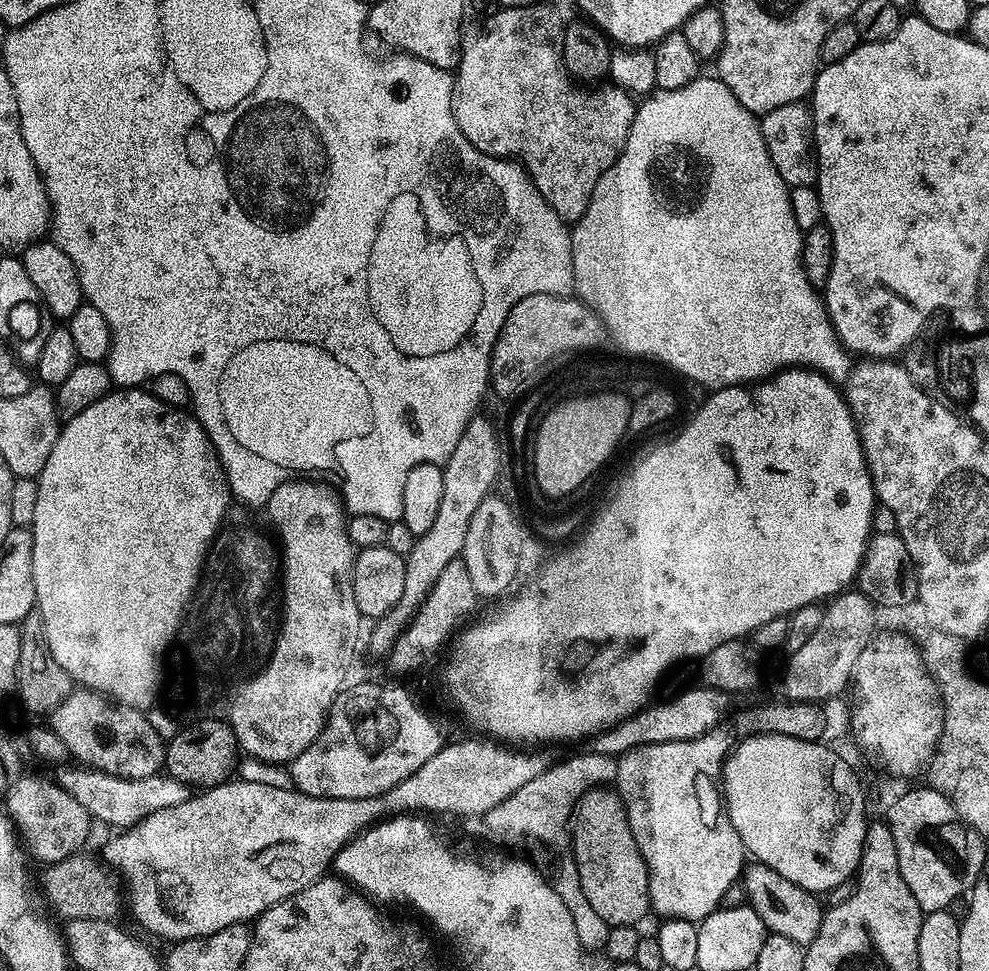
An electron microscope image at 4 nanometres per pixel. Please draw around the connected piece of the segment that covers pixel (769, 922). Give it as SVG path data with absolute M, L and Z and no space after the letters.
M759 862L749 863L745 867L742 883L748 891L748 904L756 911L758 918L762 918L765 929L769 933L782 938L794 938L794 942L805 946L812 944L814 938L818 938L818 930L824 921L825 909L822 907L821 897L815 891L794 886L790 878L782 878L778 870L770 870L768 864Z

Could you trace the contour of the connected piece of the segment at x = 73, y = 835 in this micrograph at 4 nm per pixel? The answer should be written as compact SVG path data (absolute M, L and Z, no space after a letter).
M22 774L11 781L5 791L5 811L17 828L19 835L32 844L33 854L44 864L72 856L81 851L89 834L92 819L76 798L54 781L34 774Z

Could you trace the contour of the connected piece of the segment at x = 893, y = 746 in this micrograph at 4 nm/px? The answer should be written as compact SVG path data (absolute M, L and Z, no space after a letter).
M884 632L872 637L872 641L866 646L866 650L862 650L862 654L858 654L858 662L854 662L854 670L850 681L850 696L852 692L852 736L856 739L856 744L872 759L871 763L875 767L882 770L891 770L901 772L903 776L915 778L920 771L927 769L932 763L932 757L940 743L940 736L944 732L944 712L939 705L934 702L934 694L931 694L929 688L925 684L925 679L922 678L922 669L918 666L920 659L920 650L917 641L912 636L903 632Z

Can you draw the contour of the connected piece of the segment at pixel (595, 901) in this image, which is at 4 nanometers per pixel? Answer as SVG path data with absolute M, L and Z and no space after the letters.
M597 786L576 801L570 821L570 848L572 844L571 863L578 870L578 878L582 886L582 894L586 894L590 906L607 924L639 925L644 915L649 915L648 902L648 867L638 850L638 842L634 842L634 834L630 830L630 822L626 814L626 806L620 793L608 786Z

